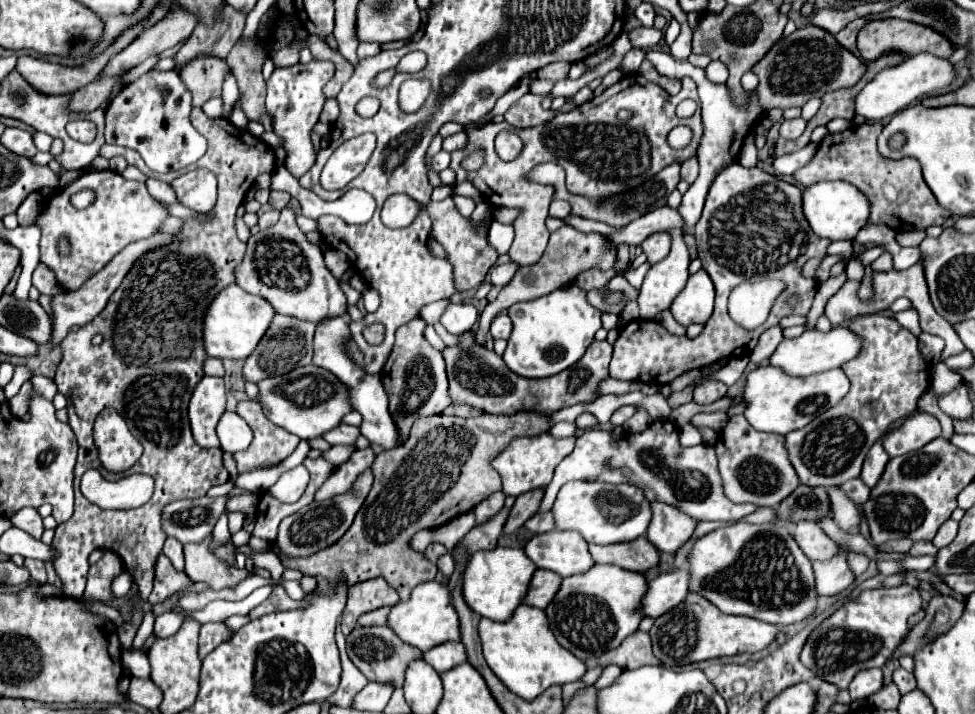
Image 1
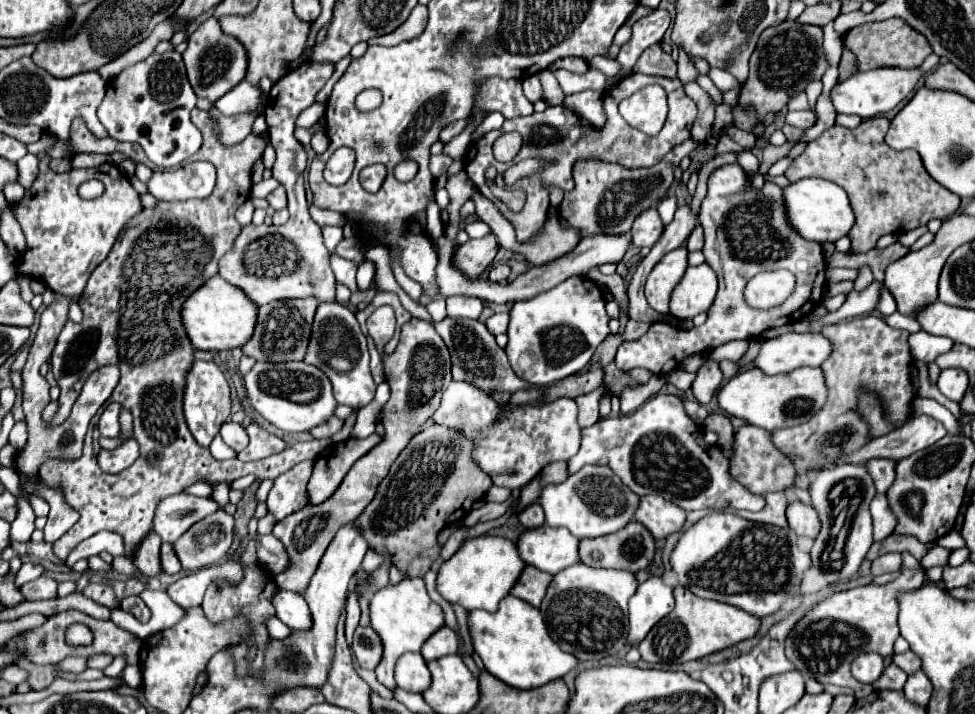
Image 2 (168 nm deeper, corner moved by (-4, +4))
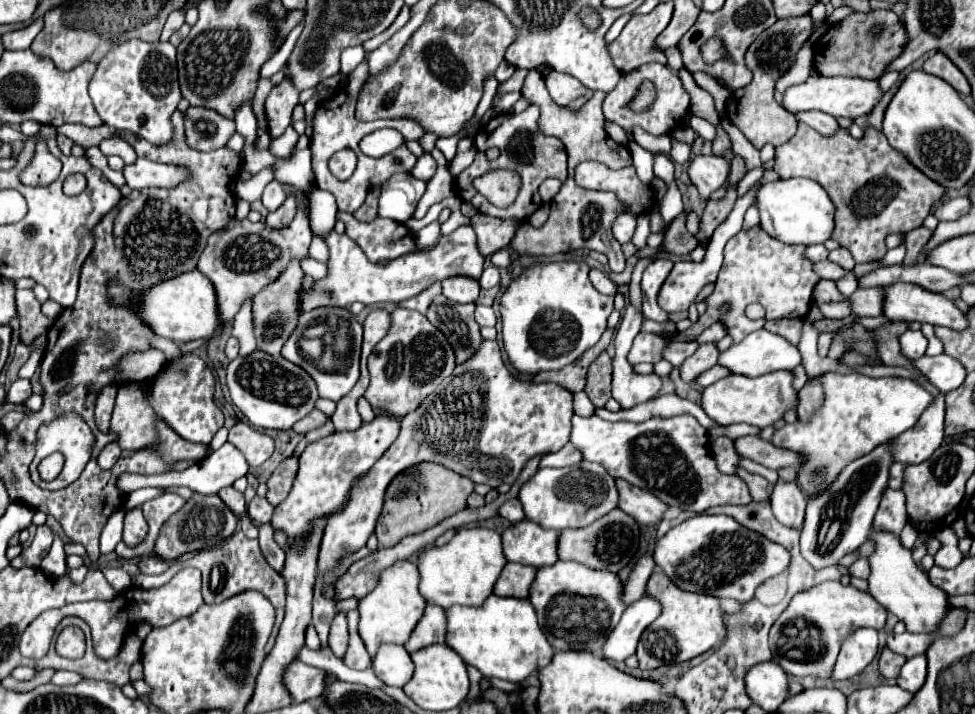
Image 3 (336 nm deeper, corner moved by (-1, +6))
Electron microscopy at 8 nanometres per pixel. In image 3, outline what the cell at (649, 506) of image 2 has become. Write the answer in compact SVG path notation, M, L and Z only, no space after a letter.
M616 478L616 486L618 486L618 508L630 514L636 522L656 526L662 520L668 506L662 504L654 494L646 492L644 488L630 486L630 482L622 478Z

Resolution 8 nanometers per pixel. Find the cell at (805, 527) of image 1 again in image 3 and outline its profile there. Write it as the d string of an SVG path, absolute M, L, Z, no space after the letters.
M776 482L770 494L770 504L780 524L788 528L798 528L804 522L806 498L794 482Z

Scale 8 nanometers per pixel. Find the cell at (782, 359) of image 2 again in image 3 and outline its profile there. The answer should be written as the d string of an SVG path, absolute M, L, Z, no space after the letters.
M756 330L756 332L748 334L742 342L732 344L726 352L722 352L720 358L718 358L718 364L728 368L730 374L756 378L756 376L764 376L764 374L770 374L770 372L776 372L776 370L796 368L800 364L800 360L802 360L800 352L798 352L798 348L794 344L790 344L782 336L772 334L768 330Z

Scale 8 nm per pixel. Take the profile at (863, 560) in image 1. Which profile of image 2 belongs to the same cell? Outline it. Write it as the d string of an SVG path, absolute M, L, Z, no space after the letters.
M877 494L873 498L871 516L873 516L873 542L881 542L893 532L893 528L897 524L893 512L889 510L885 494Z

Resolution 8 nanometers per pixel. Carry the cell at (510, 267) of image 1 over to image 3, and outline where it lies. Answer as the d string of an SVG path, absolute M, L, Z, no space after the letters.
M486 266L478 282L480 282L480 286L482 286L484 290L494 288L494 286L500 282L500 272L498 272L498 268L496 268L496 266Z

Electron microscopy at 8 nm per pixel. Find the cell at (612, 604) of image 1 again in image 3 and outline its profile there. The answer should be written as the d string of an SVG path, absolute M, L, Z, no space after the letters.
M556 562L554 566L544 566L536 570L536 578L530 586L528 600L534 606L538 614L538 624L550 642L550 646L558 650L586 650L592 654L600 654L602 644L606 642L606 634L612 632L612 628L618 624L624 604L620 600L622 596L622 580L608 572L608 570L592 570L586 566L580 566L578 562Z

